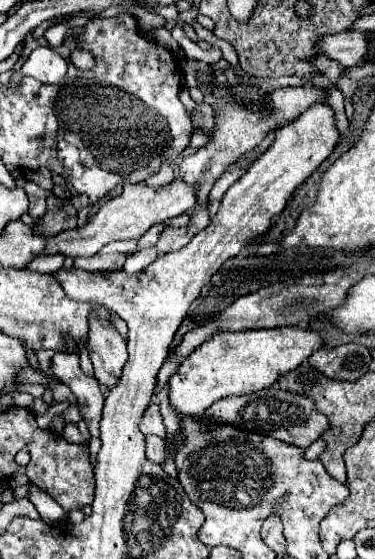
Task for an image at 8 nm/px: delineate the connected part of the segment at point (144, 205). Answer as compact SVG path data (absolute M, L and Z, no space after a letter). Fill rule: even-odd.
M175 179L163 187L149 187L147 183L125 185L123 193L119 197L105 201L85 227L61 231L61 233L53 235L47 241L45 255L63 253L63 255L71 255L71 257L77 257L77 255L91 257L107 243L123 241L123 239L139 239L151 225L157 225L161 221L167 221L181 213L187 213L195 205L197 205L197 185L189 185L181 179Z

